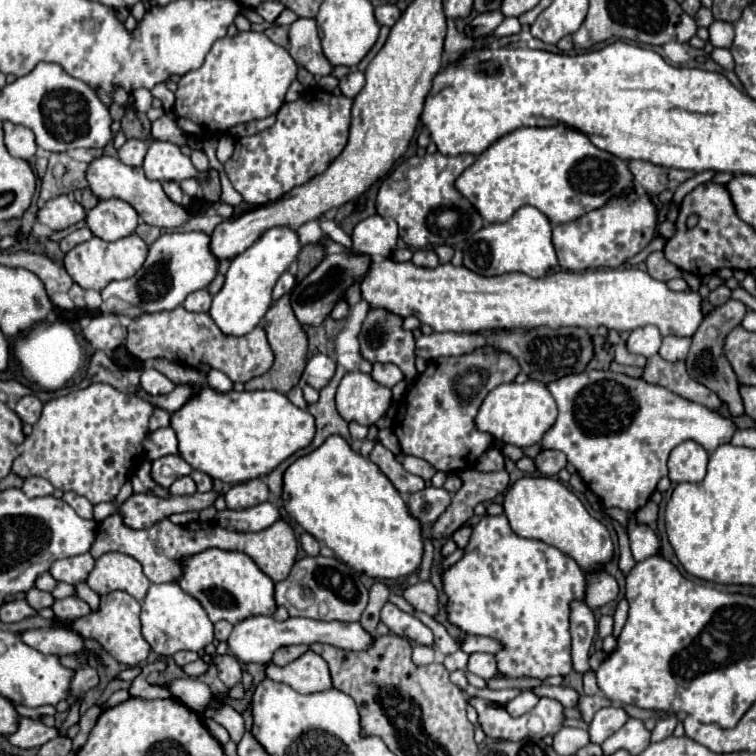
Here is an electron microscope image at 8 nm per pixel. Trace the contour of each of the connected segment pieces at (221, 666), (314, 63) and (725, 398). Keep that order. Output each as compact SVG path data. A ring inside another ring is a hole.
M216 656L214 664L218 666L220 680L228 688L234 688L238 682L242 682L242 668L240 668L236 658L232 658L232 656Z
M298 18L290 26L290 56L296 60L298 66L306 68L314 76L326 76L334 70L320 48L320 36L316 28L316 20L312 18Z
M732 298L726 303L716 306L710 312L710 316L706 316L706 320L698 328L698 332L692 336L692 346L690 346L690 352L688 352L688 374L694 380L698 380L700 384L704 384L706 388L710 388L712 392L718 394L722 398L722 402L728 404L730 416L740 416L744 412L744 406L742 406L742 398L740 398L740 392L738 392L738 378L736 378L730 362L724 358L722 346L724 346L726 336L736 326L740 326L746 310L748 308L742 302L738 302L738 300Z

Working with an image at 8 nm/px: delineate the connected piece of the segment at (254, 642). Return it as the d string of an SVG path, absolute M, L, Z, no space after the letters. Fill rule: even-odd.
M252 616L242 620L240 624L234 626L230 638L228 638L228 648L230 652L244 664L250 662L260 662L266 664L272 660L272 654L290 644L330 644L342 650L366 650L372 644L372 636L358 624L358 622L320 622L320 620L310 620L310 618L288 618L286 622L278 622L272 616Z

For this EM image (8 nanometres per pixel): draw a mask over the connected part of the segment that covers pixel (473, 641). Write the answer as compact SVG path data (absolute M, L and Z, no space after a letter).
M466 634L466 636L464 636L462 650L468 652L468 654L474 654L474 652L490 652L490 654L496 654L496 652L502 650L502 644L500 644L498 640L486 638L486 636L472 636L472 634Z

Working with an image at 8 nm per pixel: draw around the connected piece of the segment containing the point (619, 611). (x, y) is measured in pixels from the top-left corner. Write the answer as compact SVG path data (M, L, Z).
M620 600L618 608L616 608L616 614L614 614L614 636L618 636L624 628L624 622L626 622L626 616L628 616L628 602L626 600Z

